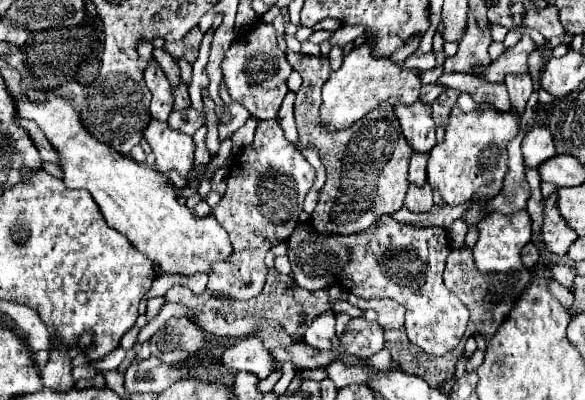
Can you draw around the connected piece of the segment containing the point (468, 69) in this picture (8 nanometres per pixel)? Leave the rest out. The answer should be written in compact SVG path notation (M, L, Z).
M468 21L466 35L460 41L458 53L450 59L444 61L444 71L454 71L454 73L472 73L474 65L488 65L488 45L492 39L484 35L480 25L476 21Z

